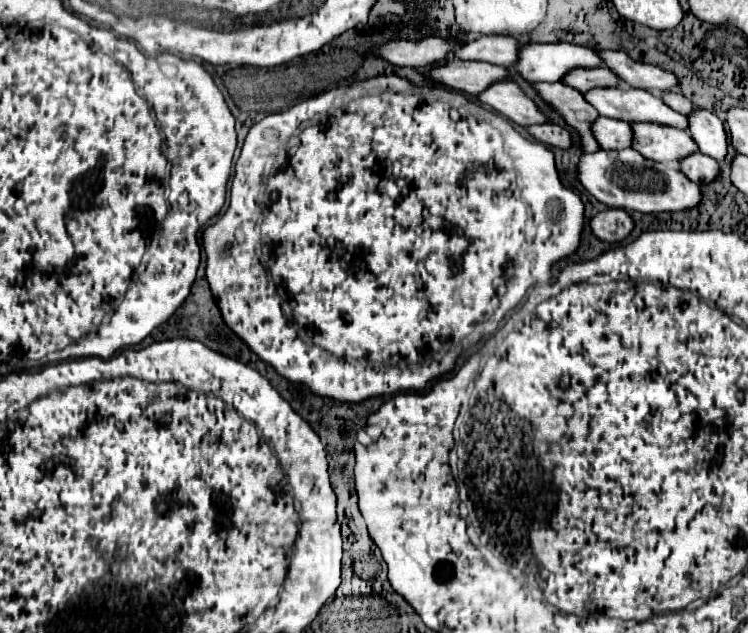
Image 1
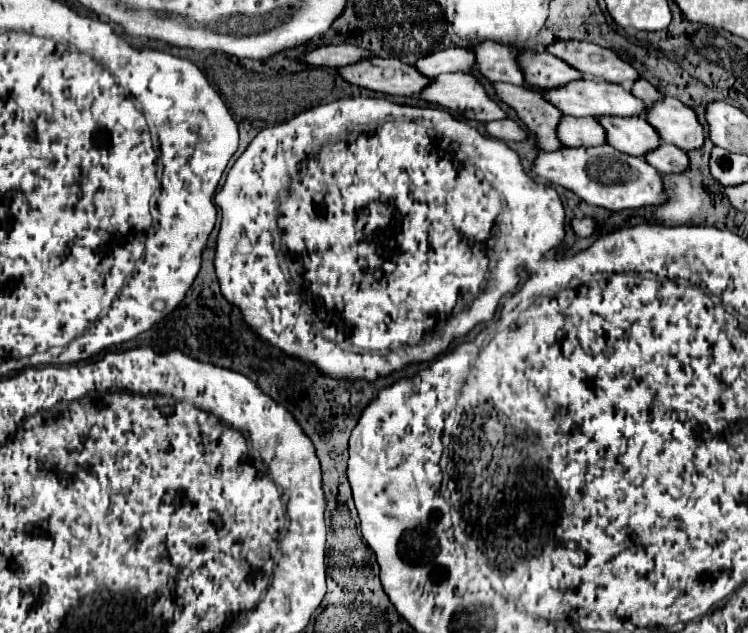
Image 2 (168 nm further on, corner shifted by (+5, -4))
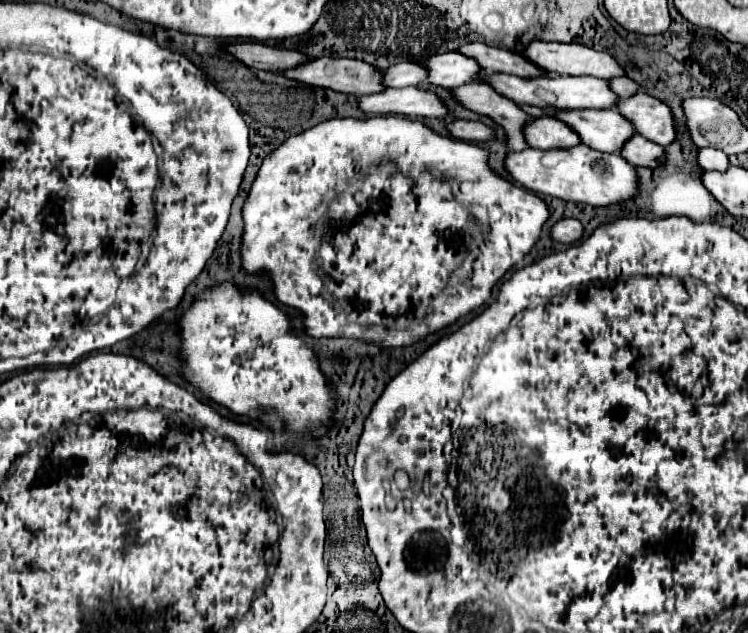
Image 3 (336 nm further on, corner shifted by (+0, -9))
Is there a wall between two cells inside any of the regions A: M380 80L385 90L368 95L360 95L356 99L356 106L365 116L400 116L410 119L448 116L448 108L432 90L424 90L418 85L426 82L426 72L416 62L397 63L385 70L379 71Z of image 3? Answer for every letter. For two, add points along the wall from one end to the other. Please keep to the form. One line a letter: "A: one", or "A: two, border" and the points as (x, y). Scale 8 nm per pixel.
A: two, border (417, 86), (407, 85), (385, 88)

